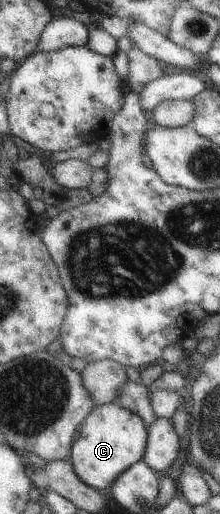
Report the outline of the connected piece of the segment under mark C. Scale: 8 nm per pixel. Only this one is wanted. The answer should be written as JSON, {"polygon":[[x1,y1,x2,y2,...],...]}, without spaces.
{"polygon":[[114,402,94,407,83,420,71,446,74,472,88,486,103,492,110,490,120,474,143,458,147,438,148,427,136,412]]}

